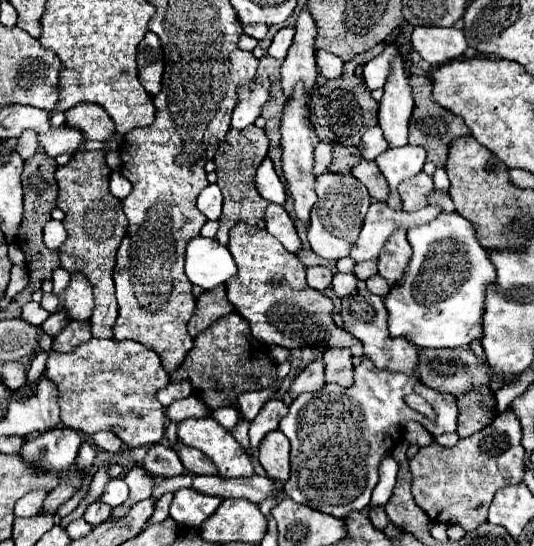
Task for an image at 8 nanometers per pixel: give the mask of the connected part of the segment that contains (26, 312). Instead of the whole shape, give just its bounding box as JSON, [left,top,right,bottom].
[21,301,50,327]

